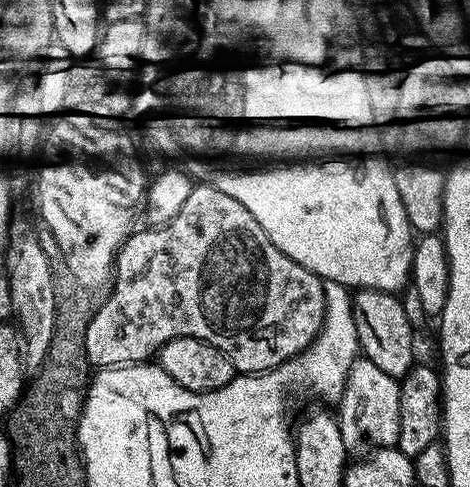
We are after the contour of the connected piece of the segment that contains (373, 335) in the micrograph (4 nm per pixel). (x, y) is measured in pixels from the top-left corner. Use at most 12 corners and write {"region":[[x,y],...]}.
{"region":[[360,288],[350,305],[361,355],[384,374],[416,363],[415,330],[392,292]]}

